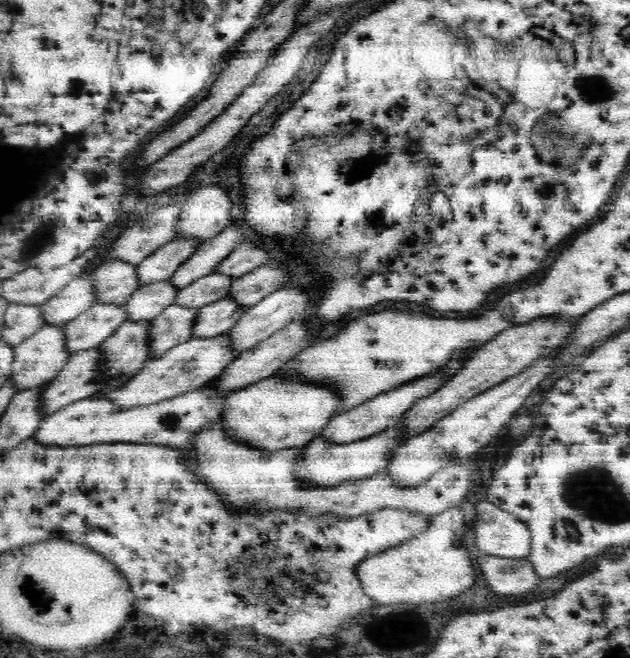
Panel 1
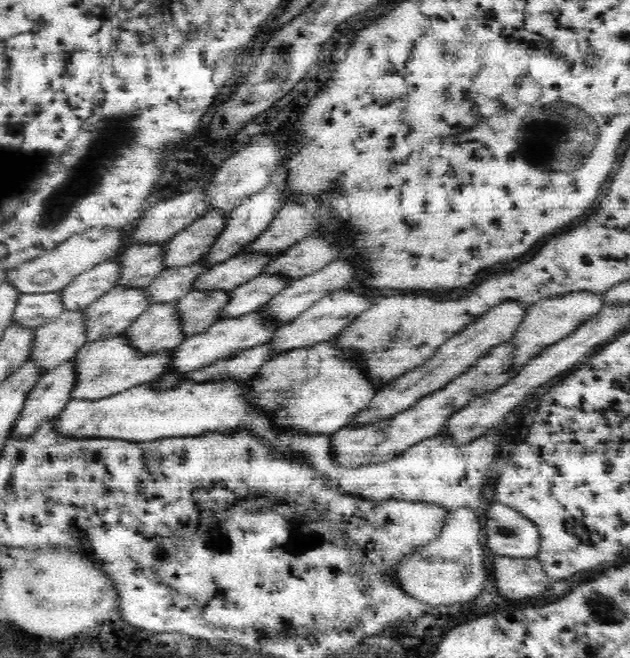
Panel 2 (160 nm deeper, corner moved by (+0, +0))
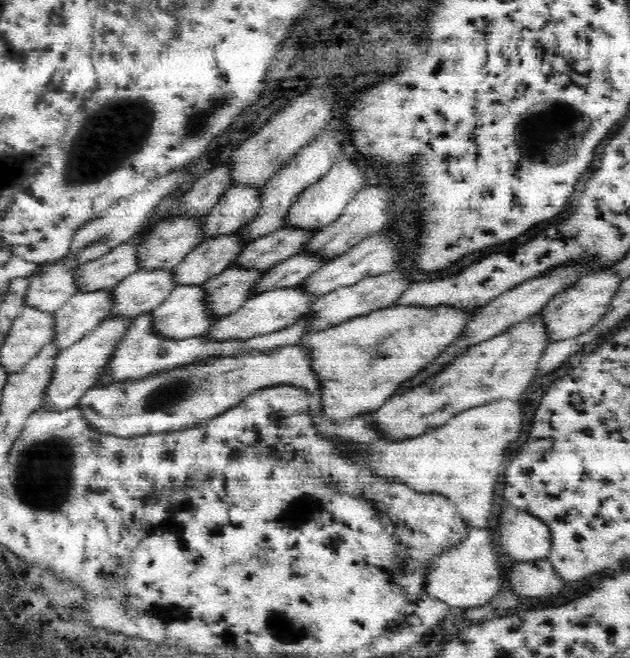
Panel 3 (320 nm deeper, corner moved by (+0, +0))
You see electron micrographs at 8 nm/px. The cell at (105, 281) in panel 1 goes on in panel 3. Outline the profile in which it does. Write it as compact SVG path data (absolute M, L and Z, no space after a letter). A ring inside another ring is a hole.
M174 213L168 215L153 226L138 246L138 269L172 269L174 270L184 260L186 254L192 252L204 241L203 216L180 215Z

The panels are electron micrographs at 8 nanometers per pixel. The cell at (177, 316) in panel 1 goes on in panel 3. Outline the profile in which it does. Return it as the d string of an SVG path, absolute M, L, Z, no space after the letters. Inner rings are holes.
M230 267L204 282L202 289L206 291L210 311L218 318L236 312L246 300L252 298L252 292L263 274L260 269Z

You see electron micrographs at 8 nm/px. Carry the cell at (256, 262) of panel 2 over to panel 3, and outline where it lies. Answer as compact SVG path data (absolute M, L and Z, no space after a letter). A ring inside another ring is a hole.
M288 225L248 242L232 262L232 267L248 267L266 271L270 267L301 253L304 244L318 229L298 229Z

